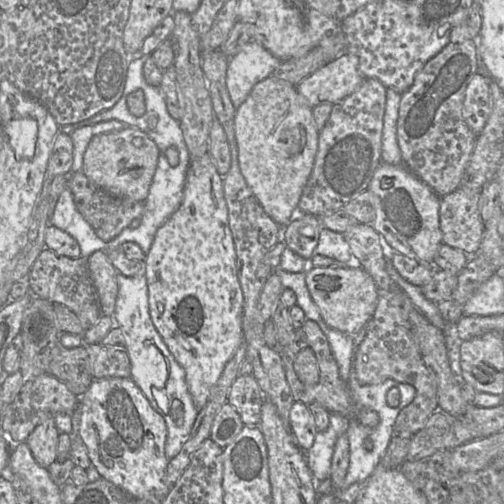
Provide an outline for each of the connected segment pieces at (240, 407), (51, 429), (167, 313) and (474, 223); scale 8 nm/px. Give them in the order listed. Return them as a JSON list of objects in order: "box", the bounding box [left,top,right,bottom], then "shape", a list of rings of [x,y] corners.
[{"box":[227,375,264,426],"shape":[[[238,375],[230,388],[227,401],[240,415],[244,425],[259,426],[264,400],[261,388],[253,375]]]},{"box":[25,416,59,468],"shape":[[[49,416],[44,418],[26,438],[25,443],[40,466],[48,468],[57,460],[59,434],[54,416]]]},{"box":[144,153,243,411],"shape":[[[209,153],[198,158],[191,158],[184,187],[183,200],[178,209],[158,228],[152,246],[144,259],[144,274],[148,287],[148,301],[151,320],[168,347],[170,353],[185,371],[185,379],[195,407],[200,411],[208,402],[212,388],[217,384],[222,372],[243,342],[243,292],[238,278],[237,254],[228,220],[228,208],[224,197],[223,177]]]},{"box":[439,186,482,256],"shape":[[[459,186],[440,199],[439,226],[442,242],[469,256],[478,252],[482,240],[479,198],[479,189]]]}]

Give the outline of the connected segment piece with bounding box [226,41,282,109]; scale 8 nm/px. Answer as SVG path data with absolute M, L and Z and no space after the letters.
M249 41L229 59L226 87L237 109L247 98L253 86L270 77L282 61L256 41Z

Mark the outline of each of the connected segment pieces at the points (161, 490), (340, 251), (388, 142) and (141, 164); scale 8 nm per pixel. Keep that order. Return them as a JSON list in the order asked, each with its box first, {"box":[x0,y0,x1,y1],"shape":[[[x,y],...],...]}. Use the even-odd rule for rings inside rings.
[{"box":[78,378,170,501],"shape":[[[132,378],[95,379],[79,398],[79,407],[78,436],[100,477],[132,497],[155,497],[163,501],[170,491],[166,484],[169,463],[165,455],[166,422],[151,407]]]},{"box":[309,227,357,267],"shape":[[[322,227],[314,255],[309,260],[309,266],[350,267],[357,266],[357,263],[343,234]]]},{"box":[381,89,402,165],"shape":[[[386,89],[381,161],[391,165],[402,165],[401,152],[397,143],[397,119],[401,95],[393,89]]]},{"box":[82,126,159,202],"shape":[[[133,126],[94,136],[83,156],[82,171],[95,185],[123,200],[145,202],[157,167],[159,149],[143,131]]]}]

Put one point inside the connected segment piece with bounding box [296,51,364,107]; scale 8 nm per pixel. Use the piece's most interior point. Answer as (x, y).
(333, 82)

